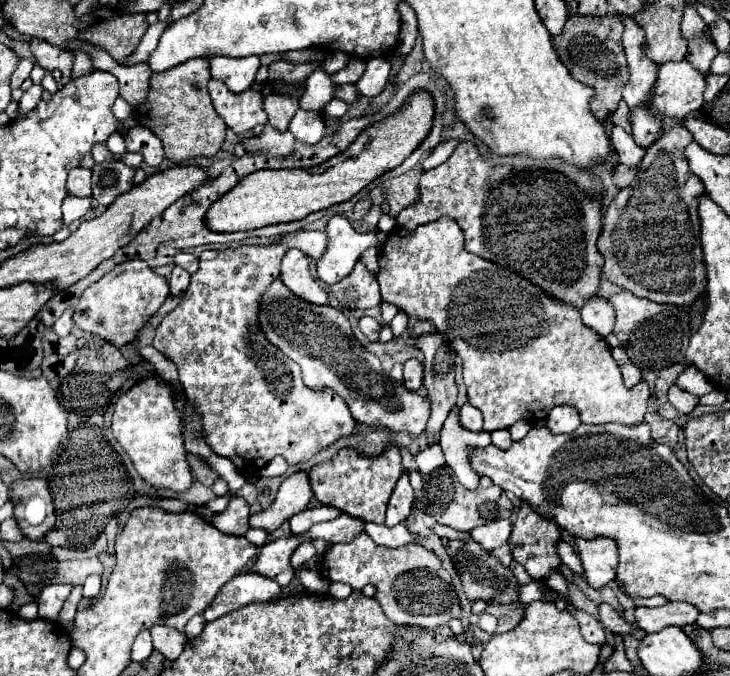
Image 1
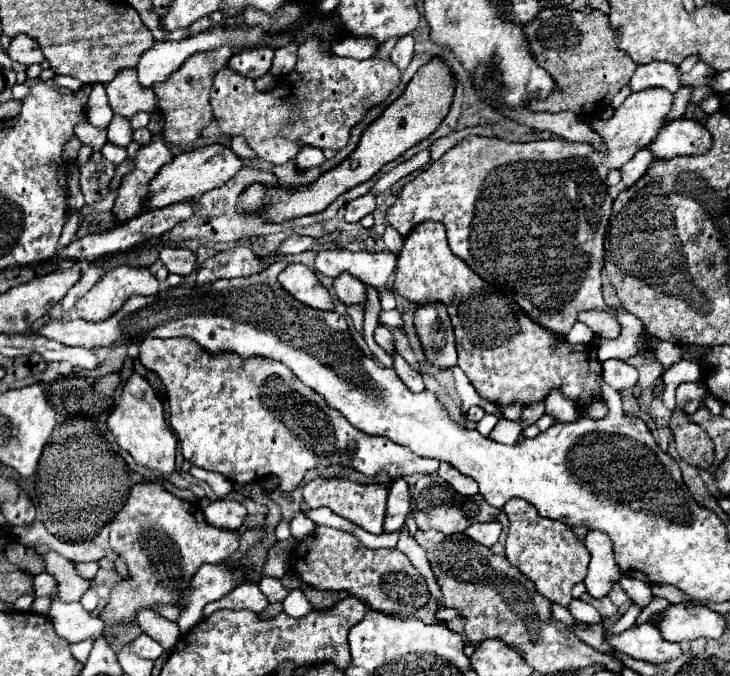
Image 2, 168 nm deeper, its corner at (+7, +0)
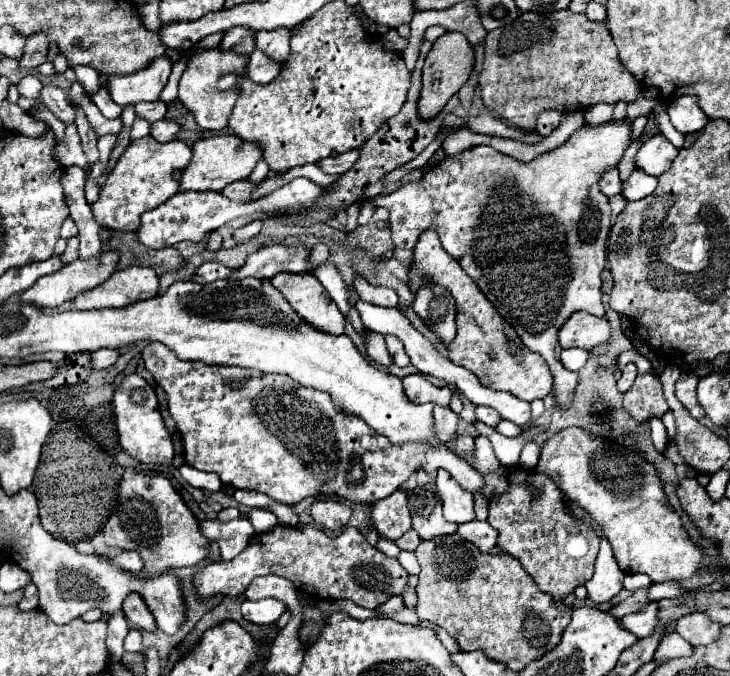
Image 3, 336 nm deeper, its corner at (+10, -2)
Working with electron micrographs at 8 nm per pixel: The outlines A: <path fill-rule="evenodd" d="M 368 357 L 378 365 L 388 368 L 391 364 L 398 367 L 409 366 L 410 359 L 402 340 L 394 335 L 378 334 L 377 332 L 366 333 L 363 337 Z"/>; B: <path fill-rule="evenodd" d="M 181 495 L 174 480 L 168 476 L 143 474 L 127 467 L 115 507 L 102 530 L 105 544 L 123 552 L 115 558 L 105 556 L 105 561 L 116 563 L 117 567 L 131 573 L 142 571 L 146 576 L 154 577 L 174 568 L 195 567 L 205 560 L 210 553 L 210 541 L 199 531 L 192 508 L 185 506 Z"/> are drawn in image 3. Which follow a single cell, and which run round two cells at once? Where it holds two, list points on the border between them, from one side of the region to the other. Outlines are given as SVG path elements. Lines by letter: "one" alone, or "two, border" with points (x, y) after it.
A: two, border (384, 335), (386, 350), (392, 357), (393, 363)
B: two, border (123, 551), (136, 551), (142, 558), (142, 570)

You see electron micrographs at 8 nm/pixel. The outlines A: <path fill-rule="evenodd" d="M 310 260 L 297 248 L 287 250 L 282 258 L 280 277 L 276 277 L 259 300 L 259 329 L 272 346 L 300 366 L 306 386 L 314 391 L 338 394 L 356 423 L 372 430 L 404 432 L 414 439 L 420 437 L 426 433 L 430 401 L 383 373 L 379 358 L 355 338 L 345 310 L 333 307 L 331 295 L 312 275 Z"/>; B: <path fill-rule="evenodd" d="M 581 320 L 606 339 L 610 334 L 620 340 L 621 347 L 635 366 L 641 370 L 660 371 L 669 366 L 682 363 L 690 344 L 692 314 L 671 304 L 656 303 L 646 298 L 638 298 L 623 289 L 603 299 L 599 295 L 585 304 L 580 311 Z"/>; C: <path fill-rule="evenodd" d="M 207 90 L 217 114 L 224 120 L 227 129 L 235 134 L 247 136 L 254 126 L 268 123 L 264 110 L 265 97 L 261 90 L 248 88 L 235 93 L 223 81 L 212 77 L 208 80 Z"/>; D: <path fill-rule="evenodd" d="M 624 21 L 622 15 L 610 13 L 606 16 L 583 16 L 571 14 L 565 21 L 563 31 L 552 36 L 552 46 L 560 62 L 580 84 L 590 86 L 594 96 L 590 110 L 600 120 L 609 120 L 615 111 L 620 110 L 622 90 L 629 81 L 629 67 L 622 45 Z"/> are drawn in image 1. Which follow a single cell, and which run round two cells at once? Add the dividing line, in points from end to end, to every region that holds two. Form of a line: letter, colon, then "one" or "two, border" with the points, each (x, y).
A: two, border (280, 277), (284, 285), (300, 298), (317, 304), (332, 303)
B: two, border (606, 301), (614, 310), (612, 333)
C: one
D: one

